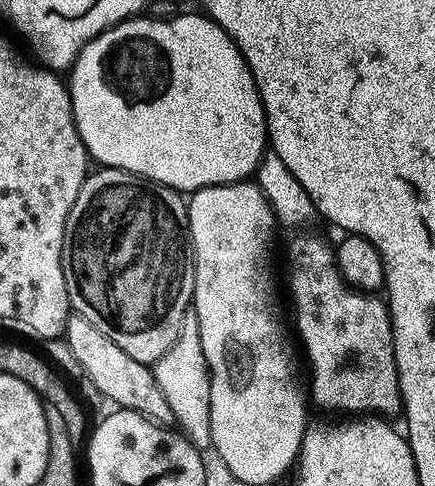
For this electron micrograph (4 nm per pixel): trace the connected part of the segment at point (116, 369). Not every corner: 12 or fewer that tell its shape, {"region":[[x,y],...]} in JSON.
{"region":[[73,314],[63,340],[118,409],[176,425],[150,365]]}

